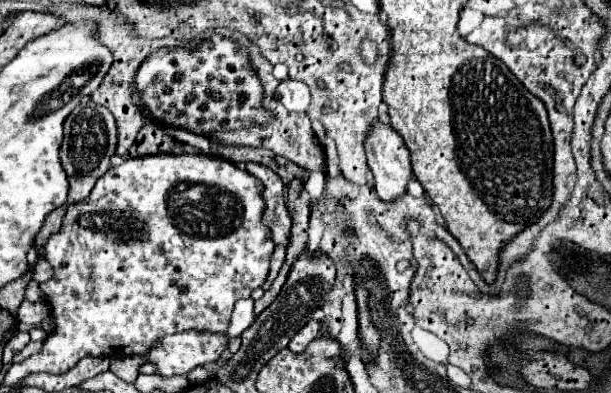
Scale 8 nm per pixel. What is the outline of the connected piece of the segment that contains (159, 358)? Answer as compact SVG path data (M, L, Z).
M177 332L173 336L161 338L151 352L147 354L149 362L157 364L159 374L175 376L187 374L197 366L205 366L217 362L221 354L227 350L229 338L227 334L213 332Z

